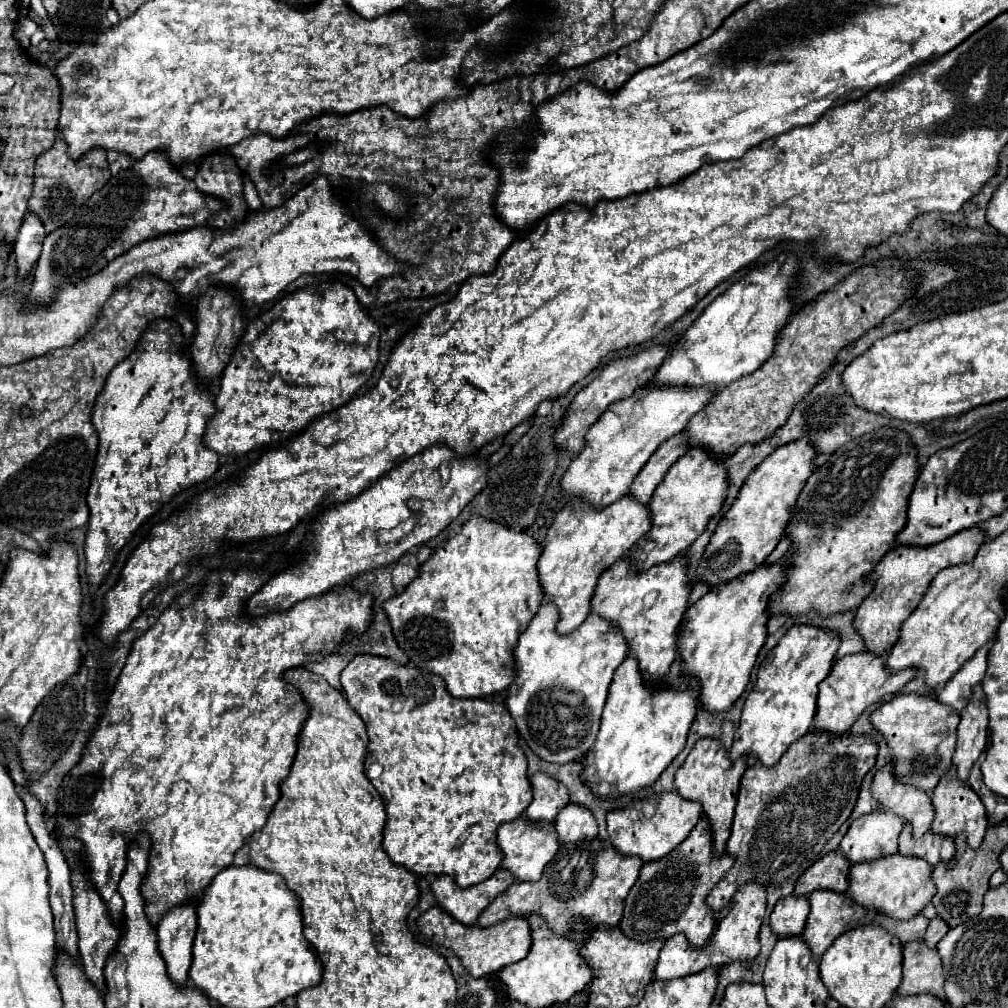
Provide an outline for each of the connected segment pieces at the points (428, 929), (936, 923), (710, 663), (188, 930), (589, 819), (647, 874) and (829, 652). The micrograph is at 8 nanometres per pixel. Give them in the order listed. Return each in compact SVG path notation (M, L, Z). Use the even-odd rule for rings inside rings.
M434 906L420 916L418 930L428 940L452 950L460 958L462 966L474 978L490 976L490 974L502 970L504 966L522 960L530 950L530 926L528 926L526 918L508 918L508 920L504 920L496 926L488 926L488 928L478 928L478 926L468 928L468 926L462 926L460 922L456 922L452 916L448 916L442 908Z
M940 918L930 920L930 926L928 926L926 936L924 936L924 944L926 944L926 946L936 946L938 940L940 940L946 932L948 932L948 926L944 924L944 920L940 920Z
M786 556L774 566L760 566L754 572L712 588L704 598L692 604L682 620L678 636L680 676L698 680L698 704L708 712L728 712L750 682L756 656L766 642L766 606L772 590L784 582Z
M194 904L170 910L156 926L158 950L166 962L168 978L176 986L188 986L188 970L192 964L192 942L196 934Z
M568 804L554 820L558 842L570 844L570 842L582 842L582 840L594 840L598 834L598 826L594 816L578 804Z
M702 816L688 840L684 840L668 858L660 862L650 862L642 866L640 876L624 902L624 916L618 928L636 942L650 942L650 940L666 940L674 934L684 934L690 946L700 948L710 934L714 932L714 914L704 904L704 898L724 878L730 870L732 858L722 854L720 858L712 856L712 832L710 822Z
M794 626L788 630L760 664L758 680L744 702L740 726L728 752L730 760L754 758L764 766L774 766L790 744L810 732L816 714L818 684L828 676L836 650L838 640L814 626Z

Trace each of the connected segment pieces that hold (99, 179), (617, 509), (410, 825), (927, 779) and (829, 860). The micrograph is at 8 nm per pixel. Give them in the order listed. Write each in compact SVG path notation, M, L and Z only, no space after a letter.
M56 132L54 146L36 158L34 192L30 196L28 210L40 216L46 232L54 232L56 228L64 226L96 190L108 184L108 180L110 180L110 168L106 162L104 148L92 148L82 158L74 160L68 156L68 144L64 144L64 138L60 136L60 132Z
M624 496L604 510L592 508L578 498L570 500L554 518L546 534L546 544L538 560L538 578L544 598L554 602L560 620L558 634L570 634L590 614L590 598L600 574L620 560L650 530L648 508Z
M360 654L356 656L344 670L340 676L342 682L342 692L348 700L348 704L360 714L360 718L366 724L366 732L368 732L368 762L378 762L384 772L378 780L372 780L374 788L382 794L384 806L386 806L386 826L384 826L384 852L390 856L390 860L394 864L404 866L406 870L426 876L426 874L448 874L454 878L454 882L460 888L468 888L472 884L480 884L486 878L490 878L498 866L500 866L500 850L496 846L496 830L502 822L512 822L518 816L524 814L524 810L528 808L530 800L532 800L532 788L530 788L530 780L526 774L526 756L518 746L518 732L516 726L512 722L512 716L508 714L504 704L494 704L494 702L486 702L480 698L454 698L444 690L444 682L442 678L438 678L436 674L428 672L428 670L420 670L420 668L406 668L390 658L380 658L380 656L372 656L372 654Z
M898 694L870 714L870 724L884 736L892 752L896 780L930 794L952 766L958 716L934 696Z
M830 852L814 862L796 882L794 896L810 896L816 890L832 890L846 892L848 888L848 872L850 862L842 856L842 852Z

